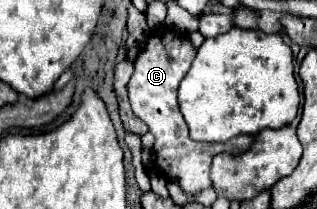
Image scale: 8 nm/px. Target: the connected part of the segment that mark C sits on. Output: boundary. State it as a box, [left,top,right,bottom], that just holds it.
[128,28,252,192]

